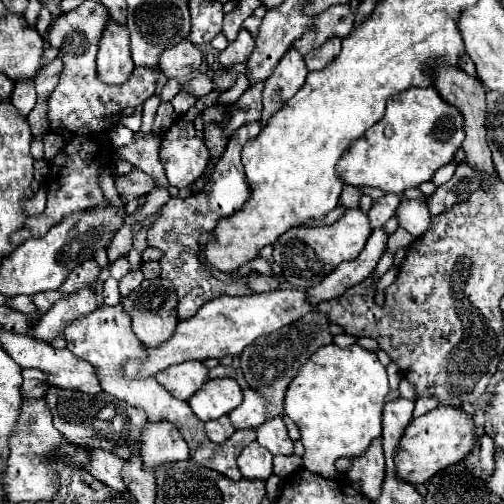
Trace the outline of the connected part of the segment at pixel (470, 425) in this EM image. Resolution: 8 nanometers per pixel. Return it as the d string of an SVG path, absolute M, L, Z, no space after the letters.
M436 407L434 411L412 419L412 423L406 427L400 445L394 451L396 475L412 485L426 483L440 469L464 459L474 449L476 439L478 437L474 435L474 421L466 415L466 411Z

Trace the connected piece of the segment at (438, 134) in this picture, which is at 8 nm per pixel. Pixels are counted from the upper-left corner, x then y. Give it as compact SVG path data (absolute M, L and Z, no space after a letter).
M412 87L390 99L384 119L366 131L362 139L350 143L346 155L338 161L338 177L346 185L378 187L402 195L406 189L430 181L436 169L450 163L462 141L464 131L458 109L444 103L434 87Z

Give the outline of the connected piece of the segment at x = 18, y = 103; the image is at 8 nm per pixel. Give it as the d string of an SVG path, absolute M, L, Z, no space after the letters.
M16 83L14 91L12 91L12 103L14 107L22 113L28 115L36 103L36 91L34 91L34 83Z

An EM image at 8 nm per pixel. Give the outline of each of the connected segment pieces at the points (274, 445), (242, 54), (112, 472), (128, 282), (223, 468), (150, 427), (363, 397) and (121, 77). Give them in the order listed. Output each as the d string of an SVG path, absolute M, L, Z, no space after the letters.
M280 417L270 419L258 427L258 443L270 453L294 453L294 443L288 437L286 425Z
M240 29L240 33L238 33L238 39L234 41L234 43L230 43L222 53L220 53L220 63L226 67L226 69L230 69L230 67L234 67L234 65L238 65L238 63L246 63L248 61L248 57L252 55L252 51L254 51L254 39L252 39L252 35L246 31L246 29Z
M92 449L90 457L92 457L92 461L86 465L86 471L92 477L96 477L98 481L106 483L108 487L112 487L116 491L126 491L126 485L120 475L120 469L124 465L122 459L118 459L116 455L110 455L110 451L102 451L102 449Z
M134 269L134 271L130 271L128 275L124 275L124 277L120 279L120 297L130 295L130 291L134 291L142 281L144 281L142 269Z
M256 427L240 429L240 431L234 431L234 435L230 439L226 439L226 443L220 443L220 445L216 445L212 441L202 443L202 447L198 447L194 451L192 459L204 467L210 467L210 469L226 475L232 481L238 481L242 475L238 471L236 459L240 455L240 451L244 449L244 445L248 445L252 441L256 441Z
M150 421L142 425L142 461L146 467L156 469L162 463L186 459L190 459L188 445L176 427Z
M334 343L320 347L300 367L298 375L290 381L290 387L284 399L284 413L298 425L302 433L302 443L306 447L306 453L302 455L304 467L322 477L336 479L340 473L334 467L334 461L338 457L358 457L360 453L368 449L372 439L382 435L382 409L384 409L384 397L388 395L388 391L390 387L388 387L386 369L378 361L376 353L362 349L358 343L346 349L340 349Z
M108 19L98 49L98 79L108 85L122 85L128 81L132 69L134 63L130 59L130 37L126 25Z

